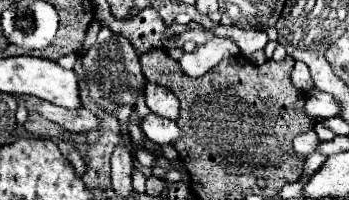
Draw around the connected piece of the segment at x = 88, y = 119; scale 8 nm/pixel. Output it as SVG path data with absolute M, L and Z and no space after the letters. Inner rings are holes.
M16 96L16 98L24 100L24 106L28 110L40 112L44 118L60 124L68 132L100 130L100 120L90 110L84 110L84 108L80 108L80 110L66 110L62 106L54 106L50 102L42 102L42 100L30 98L30 96Z

